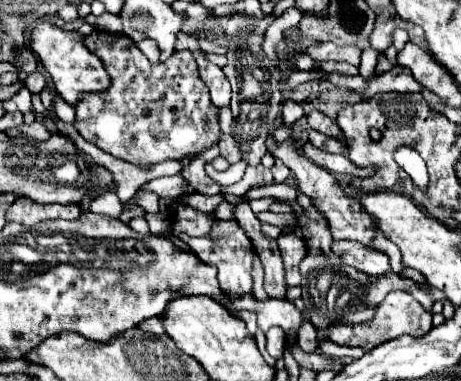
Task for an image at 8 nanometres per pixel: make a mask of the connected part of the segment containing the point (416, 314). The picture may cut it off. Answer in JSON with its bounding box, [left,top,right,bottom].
[335,291,431,351]

